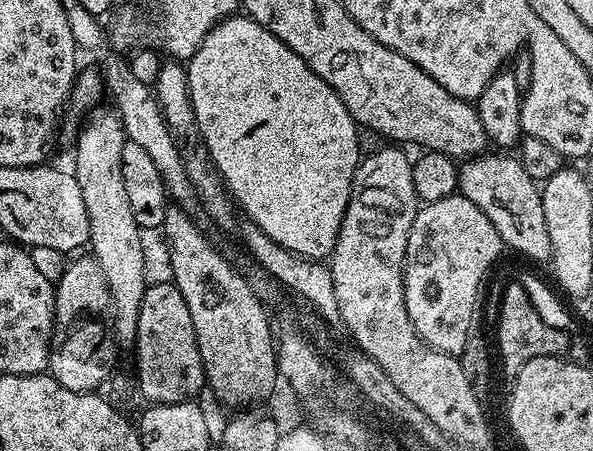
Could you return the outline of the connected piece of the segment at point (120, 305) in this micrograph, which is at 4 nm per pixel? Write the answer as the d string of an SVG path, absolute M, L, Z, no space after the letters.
M96 109L90 112L89 120L84 125L79 140L75 143L75 164L73 170L77 177L77 185L81 185L81 197L85 197L85 209L89 209L89 229L91 241L89 251L101 265L101 273L105 273L105 281L111 294L111 312L115 315L115 337L120 344L134 344L137 333L137 317L141 313L141 301L149 286L147 279L147 259L143 256L144 232L133 217L133 209L129 209L129 197L125 193L125 177L121 177L121 149L125 142L122 121L114 110Z

